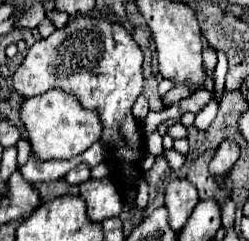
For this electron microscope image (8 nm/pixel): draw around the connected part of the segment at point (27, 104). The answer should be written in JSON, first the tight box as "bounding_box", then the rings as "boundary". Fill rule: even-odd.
{"bounding_box":[19,90,101,160],"boundary":[[[53,90],[43,96],[23,100],[23,104],[19,108],[19,118],[27,132],[27,140],[31,144],[31,154],[39,160],[73,158],[73,156],[85,152],[101,136],[101,122],[97,118],[97,114],[81,108],[81,104],[73,96],[69,96],[61,90]]]}

